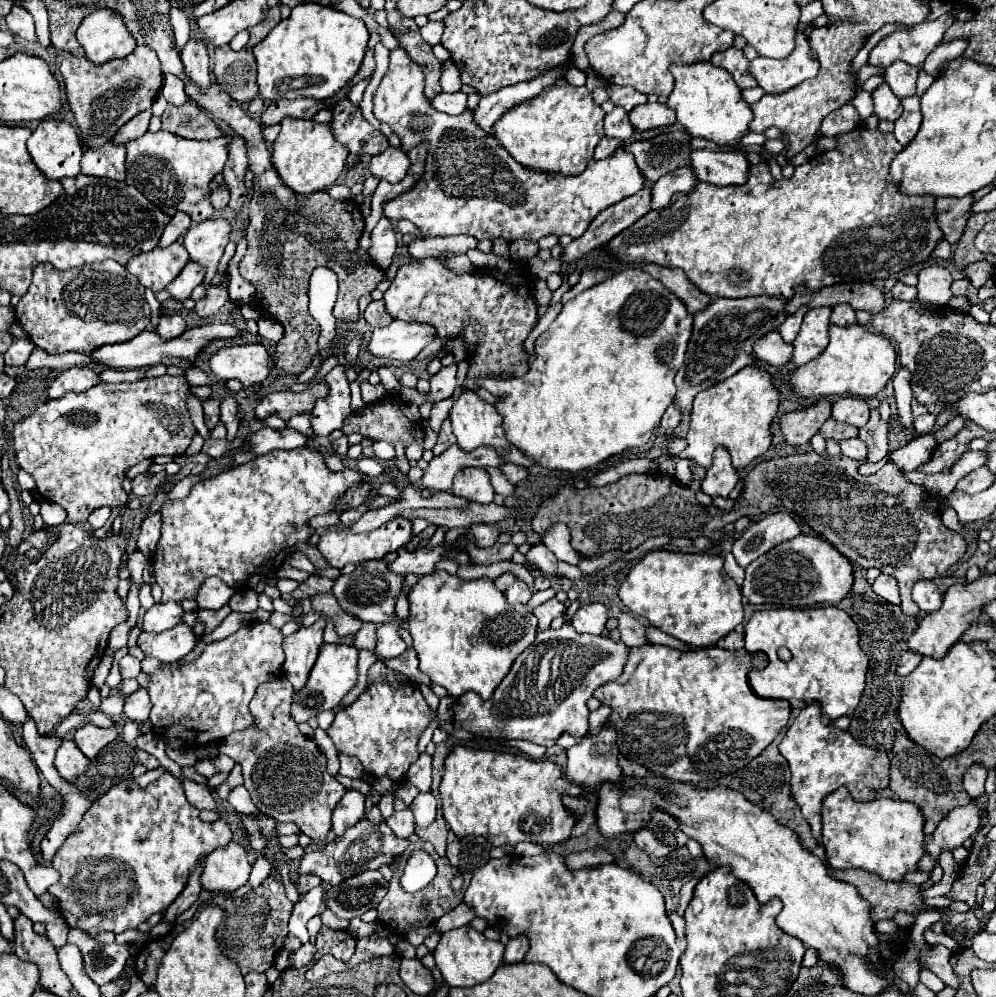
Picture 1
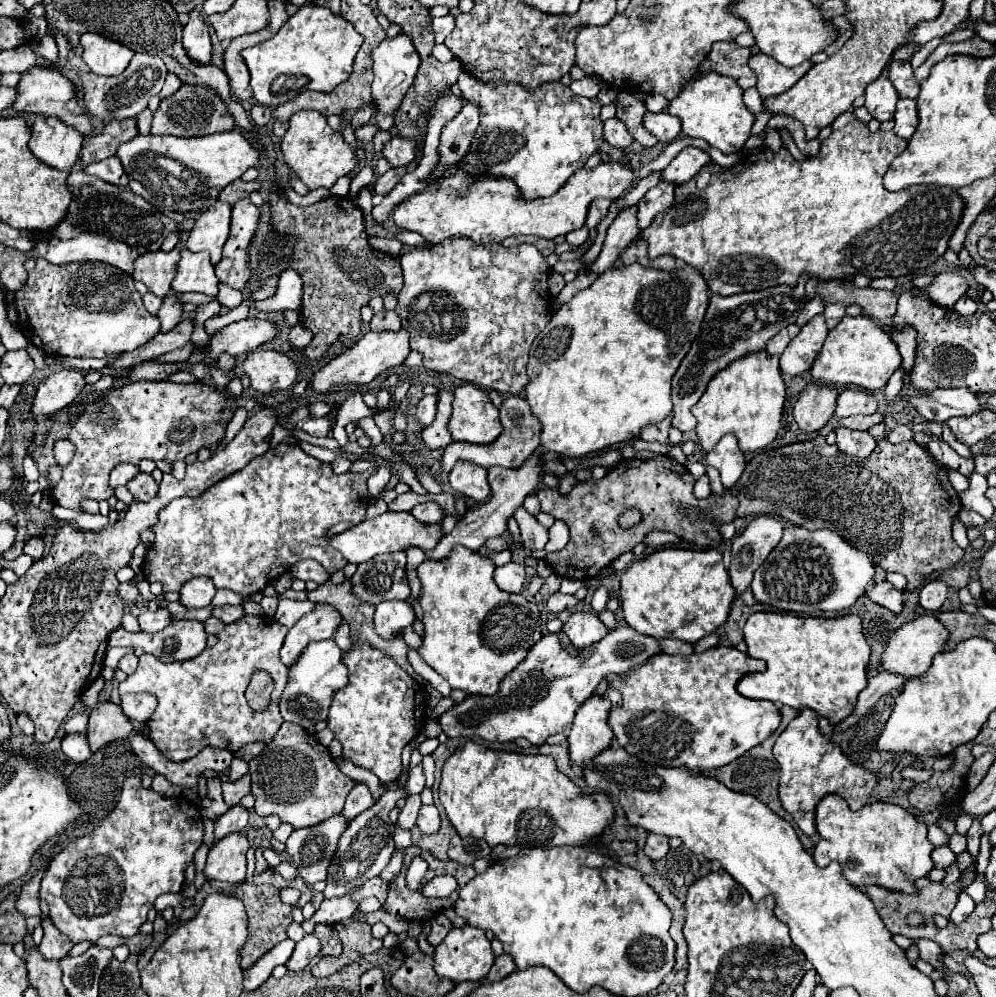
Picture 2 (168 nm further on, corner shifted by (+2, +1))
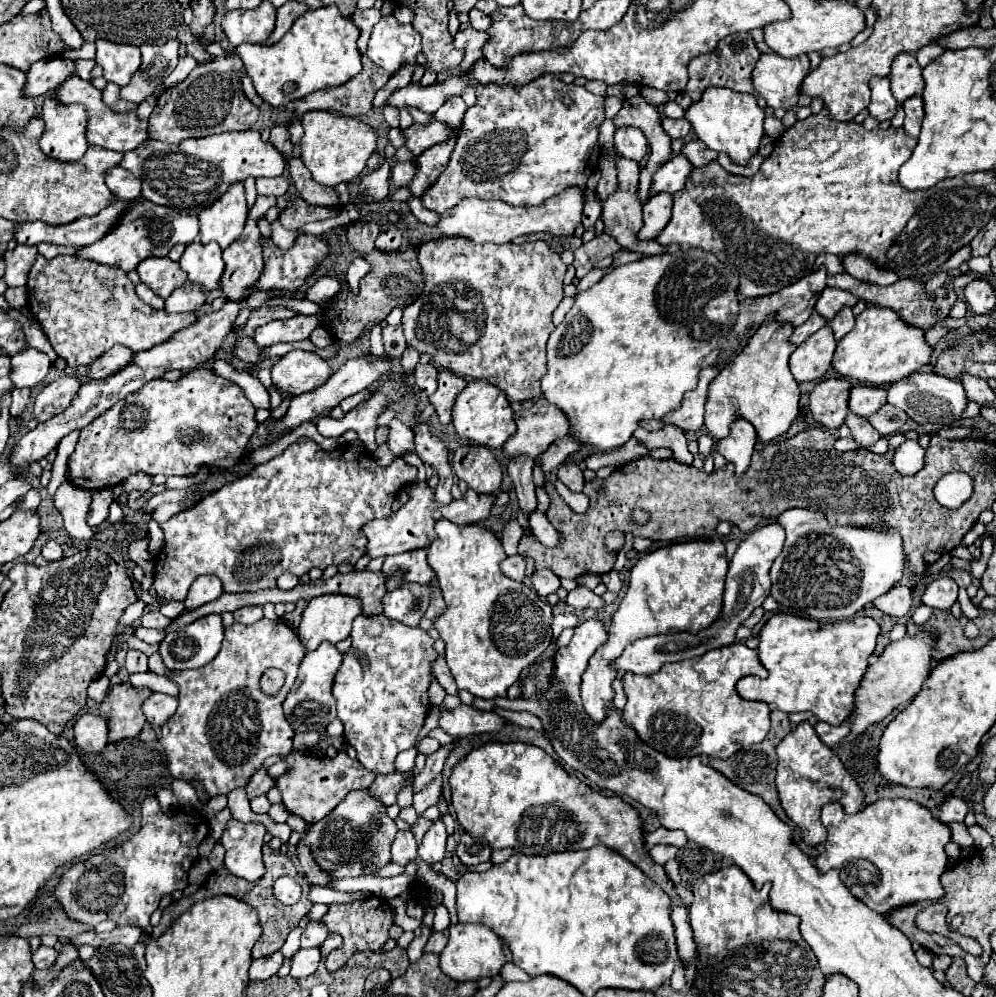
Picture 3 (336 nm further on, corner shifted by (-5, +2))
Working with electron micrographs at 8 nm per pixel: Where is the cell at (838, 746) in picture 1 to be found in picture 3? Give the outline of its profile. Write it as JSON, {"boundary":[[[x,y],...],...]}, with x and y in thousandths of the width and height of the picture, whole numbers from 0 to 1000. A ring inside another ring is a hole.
{"boundary":[[[803,724],[783,746],[781,746],[781,776],[779,790],[783,804],[795,824],[805,832],[809,847],[819,849],[828,845],[829,831],[823,822],[823,812],[831,804],[843,804],[849,816],[859,816],[867,804],[867,794],[861,784],[851,776],[843,760],[833,748],[829,748],[815,730],[813,724]]]}

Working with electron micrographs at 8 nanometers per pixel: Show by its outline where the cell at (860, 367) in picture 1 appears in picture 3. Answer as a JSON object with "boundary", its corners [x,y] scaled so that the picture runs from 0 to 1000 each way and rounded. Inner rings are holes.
{"boundary":[[[876,307],[861,315],[855,333],[841,341],[835,369],[849,381],[859,381],[876,387],[892,387],[932,365],[934,355],[936,349],[930,345],[928,333],[924,329],[908,325],[894,309]]]}

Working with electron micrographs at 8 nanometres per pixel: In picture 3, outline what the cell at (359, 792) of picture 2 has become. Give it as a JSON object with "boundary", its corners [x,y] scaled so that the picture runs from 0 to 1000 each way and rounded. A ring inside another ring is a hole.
{"boundary":[[[396,774],[390,778],[380,776],[378,782],[373,784],[373,788],[369,790],[369,794],[373,794],[373,798],[378,798],[378,802],[382,802],[386,808],[392,808],[398,804],[398,796],[404,788],[404,784],[408,782],[410,774]]]}

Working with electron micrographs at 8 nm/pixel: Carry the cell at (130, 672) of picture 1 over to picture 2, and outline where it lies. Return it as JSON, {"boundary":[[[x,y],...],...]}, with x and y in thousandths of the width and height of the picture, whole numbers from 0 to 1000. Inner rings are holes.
{"boundary":[[[128,655],[126,659],[121,659],[119,661],[119,671],[126,673],[128,677],[136,675],[136,671],[138,671],[138,657],[136,655]]]}

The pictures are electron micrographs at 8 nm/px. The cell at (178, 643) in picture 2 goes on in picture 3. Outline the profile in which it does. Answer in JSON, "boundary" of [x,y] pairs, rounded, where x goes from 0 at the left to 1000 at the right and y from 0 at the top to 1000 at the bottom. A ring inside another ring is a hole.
{"boundary":[[[209,616],[193,626],[169,634],[161,644],[161,658],[171,672],[201,670],[221,652],[225,628],[219,616]]]}

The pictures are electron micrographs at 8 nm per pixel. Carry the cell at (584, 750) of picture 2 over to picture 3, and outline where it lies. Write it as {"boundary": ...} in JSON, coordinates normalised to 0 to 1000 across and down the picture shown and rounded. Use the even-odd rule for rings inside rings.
{"boundary":[[[723,542],[667,548],[639,564],[639,568],[633,572],[631,592],[616,616],[614,630],[610,632],[610,644],[598,652],[598,656],[592,660],[590,672],[584,678],[584,708],[596,726],[608,722],[608,708],[616,702],[614,682],[618,680],[618,672],[612,670],[612,664],[641,640],[675,634],[699,636],[711,630],[723,620],[725,614],[729,574],[729,550]]]}

